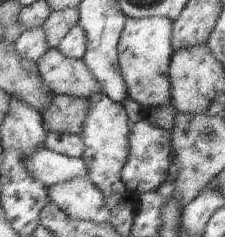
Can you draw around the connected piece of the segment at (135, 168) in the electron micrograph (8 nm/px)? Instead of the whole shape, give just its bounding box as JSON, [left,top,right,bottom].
[120,120,172,195]

